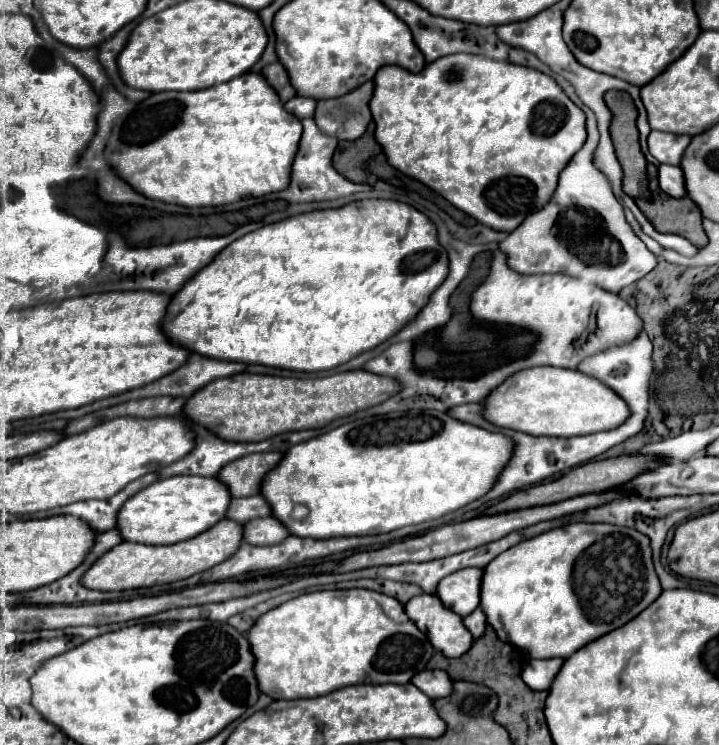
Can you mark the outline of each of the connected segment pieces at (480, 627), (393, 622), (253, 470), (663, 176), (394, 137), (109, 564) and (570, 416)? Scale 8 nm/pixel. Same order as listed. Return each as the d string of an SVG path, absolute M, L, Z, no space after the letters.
M481 608L473 610L469 616L463 618L463 624L465 624L465 628L471 632L471 636L475 640L479 636L483 636L483 632L485 632L485 614L483 614L483 610Z
M327 590L297 596L263 614L247 632L251 654L255 656L255 678L259 690L273 700L317 698L353 684L407 684L435 654L427 636L407 618L403 606L373 590Z
M265 452L265 454L249 454L231 464L223 466L217 472L217 480L229 488L233 498L241 496L255 496L259 492L263 476L277 466L281 460L279 452Z
M661 164L659 166L659 188L677 198L677 196L687 196L685 192L685 180L683 180L683 172L679 166L669 166L669 164Z
M453 54L453 56L443 56L443 58L427 64L419 74L405 72L403 68L397 68L397 66L379 68L373 82L375 82L375 90L373 90L373 96L369 100L369 110L371 110L373 120L377 124L375 140L381 144L381 148L387 156L387 162L395 170L403 172L405 176L423 182L433 192L437 192L447 202L451 202L455 208L459 208L467 216L475 218L477 222L481 222L481 224L485 224L493 230L513 232L521 224L521 220L525 220L525 216L529 216L535 210L541 210L545 206L545 202L549 202L553 190L557 188L557 180L559 180L561 170L567 166L567 162L573 158L573 154L585 144L585 138L587 138L583 110L577 108L567 98L567 94L557 86L557 82L553 78L549 78L543 72L537 72L533 68L525 68L525 66L517 66L517 64L509 64L509 62L489 60L485 56Z
M221 520L209 530L201 532L199 536L171 546L145 546L121 542L95 560L95 564L81 576L81 584L91 590L129 590L185 580L197 572L209 570L215 564L227 560L241 544L241 528L243 526L239 526L233 520Z
M537 366L527 368L511 374L505 378L503 384L499 384L495 390L489 392L489 396L483 400L483 418L487 422L493 422L499 428L509 428L533 436L579 436L611 430L629 416L629 408L625 408L625 402L613 394L605 384L599 380L587 378L585 374L577 370L565 370L565 368L553 368L553 366Z

